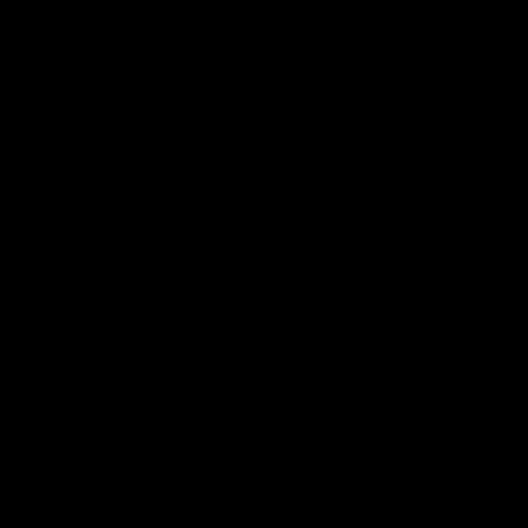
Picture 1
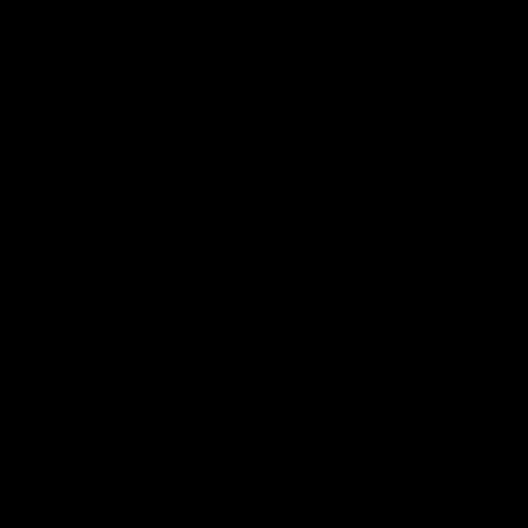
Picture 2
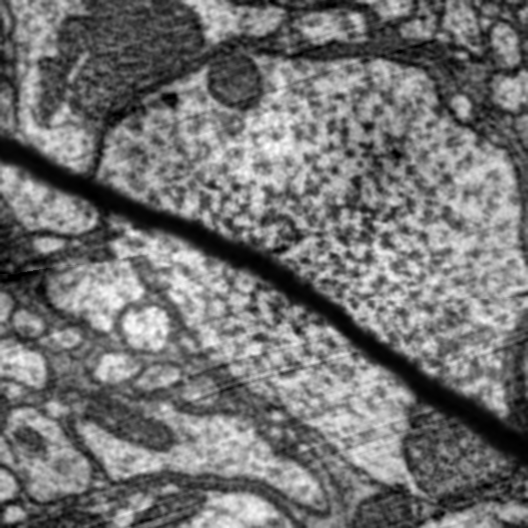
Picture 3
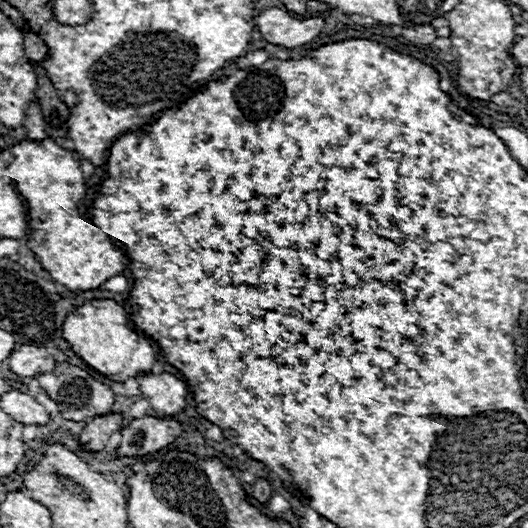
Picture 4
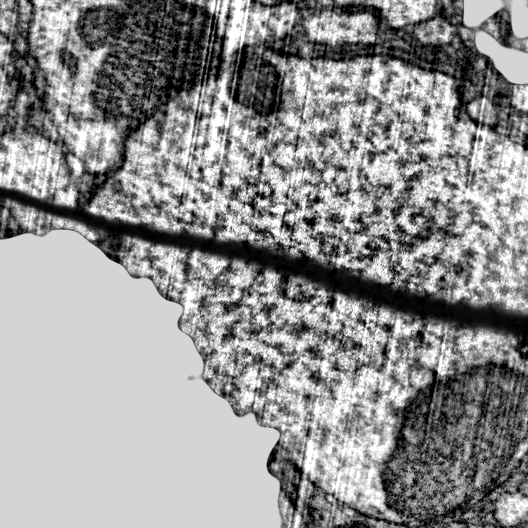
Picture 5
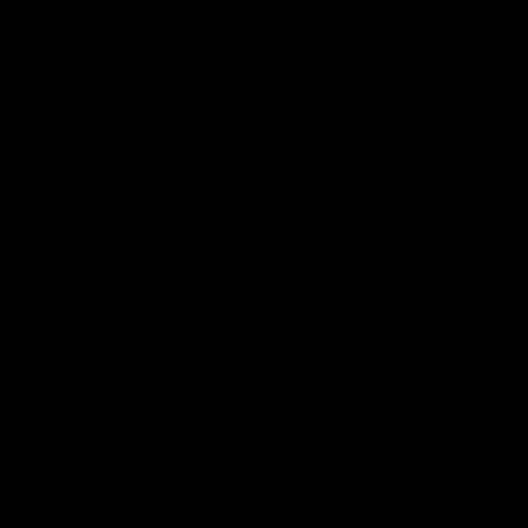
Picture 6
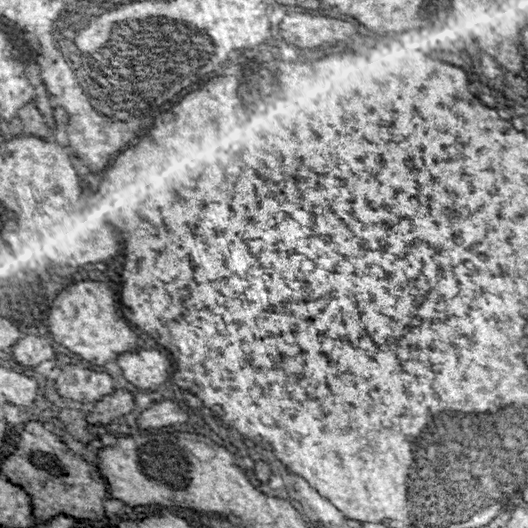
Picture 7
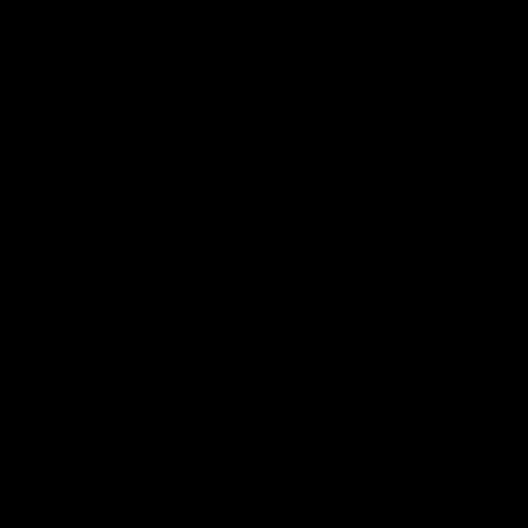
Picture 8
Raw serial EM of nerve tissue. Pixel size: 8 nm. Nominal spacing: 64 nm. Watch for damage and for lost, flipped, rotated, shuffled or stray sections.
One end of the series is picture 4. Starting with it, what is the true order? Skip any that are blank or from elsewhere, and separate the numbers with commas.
4, 7, 5, 3

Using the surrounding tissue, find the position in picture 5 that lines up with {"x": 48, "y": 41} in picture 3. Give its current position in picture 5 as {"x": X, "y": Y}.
{"x": 69, "y": 36}

